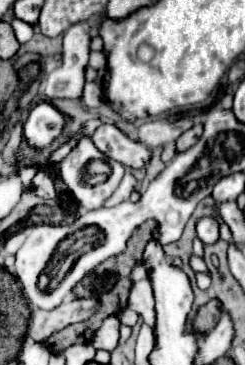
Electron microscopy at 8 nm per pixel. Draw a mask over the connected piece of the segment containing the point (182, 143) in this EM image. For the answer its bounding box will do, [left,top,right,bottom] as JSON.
[177,123,203,153]

